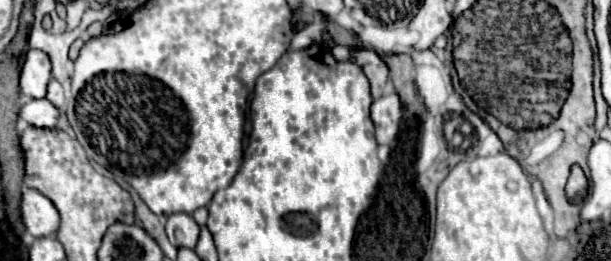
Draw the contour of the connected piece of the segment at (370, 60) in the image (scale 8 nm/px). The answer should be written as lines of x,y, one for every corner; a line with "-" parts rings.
362,48
360,54
352,52
352,56
364,68
364,72
370,80
370,86
372,86
372,96
374,96
374,100
378,100
382,96
382,90
384,90
386,82
390,80
388,78
388,66
384,64
384,60
374,50
364,50

